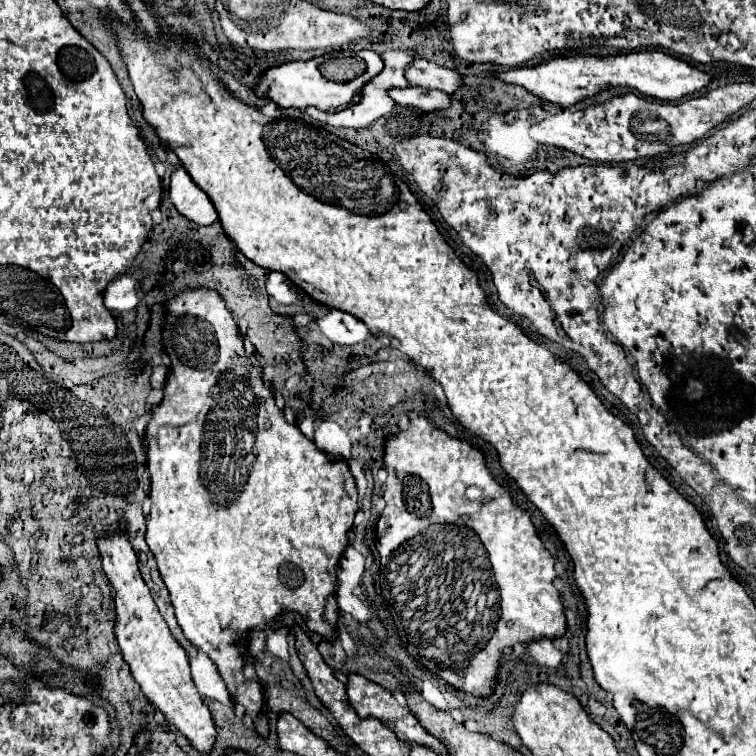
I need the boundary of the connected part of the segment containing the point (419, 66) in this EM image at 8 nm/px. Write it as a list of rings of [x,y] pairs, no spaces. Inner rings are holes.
[[[416,58],[410,64],[406,76],[412,86],[436,88],[436,90],[442,90],[448,94],[454,94],[462,86],[462,76],[458,72],[438,66],[434,62],[428,62],[424,58]]]

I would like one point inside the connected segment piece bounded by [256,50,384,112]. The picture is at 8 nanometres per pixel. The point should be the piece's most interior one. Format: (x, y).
(295, 84)

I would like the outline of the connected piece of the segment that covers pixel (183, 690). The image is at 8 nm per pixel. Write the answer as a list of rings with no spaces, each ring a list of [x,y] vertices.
[[[120,528],[114,536],[100,536],[96,546],[102,556],[102,568],[112,588],[116,590],[114,634],[134,680],[140,684],[144,696],[184,734],[184,738],[192,742],[196,750],[208,752],[216,740],[214,720],[194,686],[184,648],[170,634],[164,618],[158,612],[158,606],[150,596],[146,582],[140,576],[138,558],[130,546],[126,530]]]

